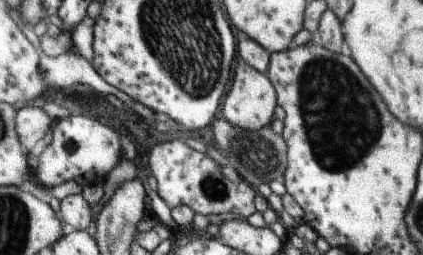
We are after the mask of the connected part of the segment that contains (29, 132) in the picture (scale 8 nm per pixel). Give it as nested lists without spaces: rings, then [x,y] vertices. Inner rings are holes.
[[[25,106],[18,111],[18,131],[27,149],[33,149],[47,131],[54,131],[55,120],[51,119],[41,107]]]

